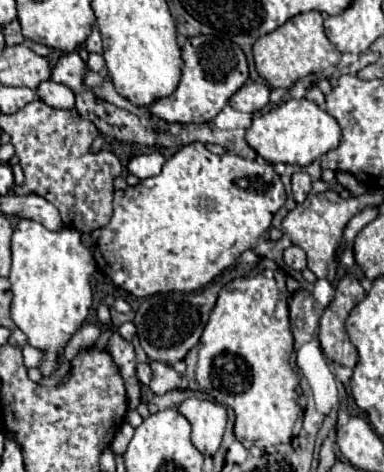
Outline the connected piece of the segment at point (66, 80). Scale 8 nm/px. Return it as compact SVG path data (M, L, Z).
M73 51L73 53L63 55L63 57L55 63L53 73L51 73L51 79L53 79L55 83L61 83L61 85L69 87L71 91L79 91L79 89L85 87L85 83L83 83L85 71L87 71L87 69L85 69L83 59L79 57L77 51Z

